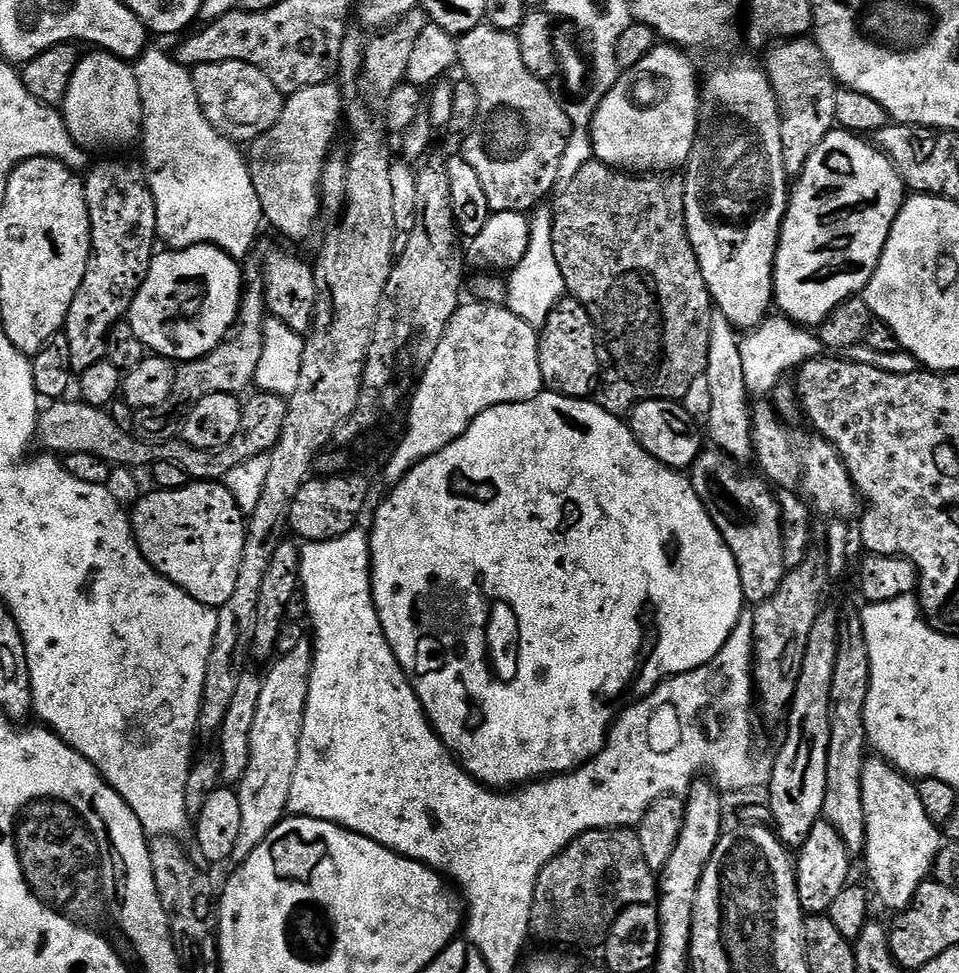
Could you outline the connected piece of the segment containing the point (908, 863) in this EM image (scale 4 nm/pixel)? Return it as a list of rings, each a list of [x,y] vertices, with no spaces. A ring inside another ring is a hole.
[[[868,758],[864,762],[862,810],[866,814],[862,859],[872,879],[871,891],[892,914],[899,914],[912,905],[918,886],[922,886],[933,871],[936,855],[942,847],[941,829],[926,818],[916,784],[893,764],[879,758]]]

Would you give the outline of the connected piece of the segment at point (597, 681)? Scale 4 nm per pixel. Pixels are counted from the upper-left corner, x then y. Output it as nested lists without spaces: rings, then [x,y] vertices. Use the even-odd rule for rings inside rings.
[[[545,390],[545,391],[543,391],[543,392],[541,392],[541,393],[540,393],[540,395],[539,395],[539,396],[536,396],[536,397],[534,397],[534,399],[533,399],[533,400],[527,400],[527,401],[526,401],[526,402],[518,402],[518,403],[517,403],[517,404],[503,404],[503,405],[502,405],[502,406],[494,406],[494,407],[493,407],[493,408],[491,408],[491,409],[490,409],[490,410],[486,410],[486,411],[485,411],[485,412],[483,412],[483,413],[482,413],[482,414],[478,414],[478,418],[474,418],[474,422],[473,422],[473,423],[472,423],[472,425],[471,425],[471,426],[470,426],[470,427],[468,427],[468,428],[467,428],[467,429],[466,429],[466,431],[465,431],[465,432],[464,432],[464,433],[463,433],[463,434],[462,434],[462,435],[461,435],[461,436],[459,436],[459,437],[458,437],[458,439],[457,439],[457,440],[455,440],[455,441],[454,441],[454,442],[450,442],[450,446],[446,446],[446,447],[445,447],[445,448],[443,448],[443,450],[441,450],[441,452],[439,452],[439,453],[438,453],[438,454],[434,454],[434,455],[433,455],[433,456],[431,456],[431,457],[430,457],[430,458],[426,458],[426,459],[425,459],[425,460],[423,460],[423,461],[422,461],[422,462],[418,462],[418,463],[417,463],[417,464],[416,464],[416,465],[415,465],[415,466],[413,466],[413,467],[412,467],[412,469],[411,469],[411,470],[410,470],[410,471],[409,471],[409,472],[407,472],[407,473],[406,473],[406,475],[404,475],[404,477],[402,477],[402,478],[401,478],[401,479],[400,479],[400,481],[398,481],[398,483],[396,483],[396,485],[395,485],[395,486],[394,486],[394,487],[393,487],[393,488],[392,488],[392,489],[391,489],[391,492],[392,492],[392,496],[388,496],[388,497],[386,497],[386,498],[385,498],[385,500],[384,500],[384,501],[382,501],[382,502],[381,502],[381,504],[380,504],[380,509],[378,509],[378,510],[377,510],[377,512],[376,512],[376,517],[374,517],[374,518],[373,518],[373,520],[372,520],[372,528],[371,528],[371,527],[370,527],[370,543],[371,543],[371,545],[372,545],[372,597],[373,597],[373,598],[374,598],[374,606],[375,606],[375,607],[376,607],[376,613],[377,613],[377,614],[378,614],[378,618],[379,618],[379,619],[380,619],[380,625],[381,625],[381,626],[382,626],[382,630],[383,630],[383,631],[384,631],[384,637],[385,637],[385,638],[386,638],[386,642],[390,642],[390,650],[391,650],[391,651],[392,651],[392,653],[393,653],[393,654],[394,654],[394,658],[398,658],[398,662],[399,662],[399,663],[400,663],[400,665],[401,665],[401,666],[402,666],[402,670],[403,670],[403,671],[404,671],[404,672],[405,672],[405,673],[406,673],[406,675],[408,675],[408,681],[410,681],[410,683],[412,683],[412,689],[414,689],[414,690],[415,690],[415,692],[416,692],[416,697],[417,697],[417,698],[418,698],[418,699],[419,699],[419,700],[420,700],[420,704],[421,704],[421,706],[423,706],[423,707],[424,707],[424,714],[425,714],[425,716],[427,716],[427,717],[428,717],[428,721],[430,721],[430,722],[431,722],[431,724],[432,724],[432,728],[433,728],[433,730],[434,730],[434,731],[435,731],[435,732],[436,732],[436,735],[437,735],[437,736],[439,736],[439,737],[440,737],[440,739],[441,739],[441,740],[443,740],[443,742],[444,742],[444,744],[445,744],[445,746],[447,746],[447,747],[448,747],[448,751],[449,751],[449,752],[451,752],[451,753],[452,753],[452,755],[453,755],[453,756],[455,756],[455,757],[456,757],[456,759],[457,759],[457,760],[459,760],[459,761],[460,761],[460,767],[462,767],[462,768],[465,768],[465,769],[466,769],[466,771],[467,771],[467,772],[468,772],[468,773],[470,773],[470,775],[472,775],[472,776],[473,776],[473,777],[474,777],[474,779],[475,779],[475,780],[479,780],[479,781],[480,781],[480,783],[481,783],[481,784],[484,784],[484,785],[485,785],[485,786],[487,786],[487,787],[488,787],[488,788],[490,788],[490,789],[493,789],[493,790],[512,790],[512,789],[515,789],[515,788],[516,788],[516,787],[517,787],[517,786],[527,786],[527,785],[529,785],[529,784],[531,784],[531,783],[533,783],[533,782],[535,782],[535,781],[537,781],[537,780],[543,780],[543,779],[545,779],[545,778],[547,778],[547,777],[549,777],[549,776],[558,776],[558,775],[561,775],[561,774],[563,774],[563,773],[565,773],[565,772],[573,772],[573,770],[574,770],[574,769],[575,769],[575,768],[580,768],[580,767],[582,767],[582,766],[583,766],[583,765],[584,765],[584,763],[585,763],[585,762],[586,762],[586,761],[588,761],[588,760],[593,760],[593,758],[595,758],[595,757],[596,757],[596,755],[597,755],[597,754],[599,754],[599,753],[600,753],[600,751],[602,751],[602,749],[604,749],[604,742],[605,742],[605,740],[607,740],[607,739],[608,739],[608,730],[609,730],[609,728],[611,728],[611,727],[612,727],[612,725],[613,725],[613,724],[615,724],[615,723],[616,723],[616,718],[617,718],[617,716],[619,716],[619,715],[620,715],[620,713],[621,713],[621,711],[622,711],[622,709],[623,709],[623,708],[624,708],[624,707],[625,707],[625,706],[627,706],[627,705],[630,705],[630,704],[634,704],[634,703],[636,703],[636,701],[637,701],[637,700],[639,700],[639,699],[641,699],[641,698],[643,698],[643,697],[645,697],[645,696],[649,696],[649,694],[650,694],[650,693],[651,693],[651,692],[652,692],[652,691],[654,691],[654,689],[655,689],[655,688],[657,688],[657,687],[658,687],[658,685],[659,685],[659,684],[660,684],[660,683],[662,683],[662,682],[663,682],[663,681],[666,681],[666,680],[671,680],[671,679],[672,679],[672,677],[673,677],[673,676],[681,676],[681,675],[682,675],[682,674],[686,674],[686,673],[687,673],[687,672],[689,672],[689,671],[690,671],[690,670],[694,670],[694,669],[695,669],[695,668],[700,668],[700,667],[702,667],[702,666],[703,666],[703,665],[704,665],[704,664],[708,664],[708,663],[709,663],[709,662],[711,662],[711,661],[712,661],[712,660],[713,660],[713,659],[714,659],[714,657],[715,657],[715,656],[716,656],[716,655],[717,655],[717,654],[719,654],[719,652],[720,652],[720,651],[721,651],[721,650],[722,650],[722,646],[726,646],[726,642],[727,642],[727,641],[728,641],[728,639],[729,639],[729,638],[730,638],[730,634],[731,634],[731,633],[732,633],[732,631],[733,631],[733,630],[734,630],[734,626],[735,626],[735,625],[736,625],[736,624],[737,624],[737,622],[738,622],[738,621],[739,621],[739,620],[740,620],[740,614],[741,614],[741,612],[743,612],[743,611],[745,611],[745,608],[746,608],[746,601],[745,601],[745,599],[744,599],[744,595],[743,595],[743,594],[742,594],[742,582],[741,582],[741,581],[740,581],[740,579],[739,579],[739,578],[738,578],[738,566],[737,566],[737,565],[736,565],[736,563],[735,563],[735,562],[734,562],[734,554],[730,554],[730,546],[726,546],[726,542],[725,542],[725,541],[724,541],[724,539],[723,539],[723,538],[722,538],[722,534],[721,534],[721,533],[720,533],[720,531],[719,531],[719,530],[718,530],[718,526],[714,526],[714,522],[713,522],[713,521],[712,521],[712,519],[711,519],[711,518],[710,518],[710,514],[706,514],[706,510],[705,510],[705,509],[704,509],[704,507],[703,507],[703,506],[702,506],[702,502],[701,502],[701,501],[700,501],[700,499],[699,499],[699,498],[698,498],[698,494],[694,494],[694,486],[693,486],[693,485],[692,485],[692,481],[691,481],[691,479],[689,479],[689,477],[688,477],[688,476],[687,476],[687,475],[685,475],[685,473],[684,473],[684,472],[683,472],[683,471],[680,471],[680,470],[677,470],[677,469],[674,469],[674,468],[667,468],[667,466],[665,466],[665,464],[663,464],[663,463],[662,463],[662,462],[658,462],[658,458],[654,458],[654,457],[653,457],[653,456],[652,456],[652,455],[650,455],[650,454],[649,454],[649,453],[648,453],[648,452],[647,452],[647,451],[646,451],[646,449],[645,449],[645,448],[644,448],[644,447],[642,447],[642,446],[641,446],[641,445],[640,445],[640,444],[639,444],[639,443],[638,443],[638,441],[636,441],[636,439],[635,439],[635,438],[634,438],[634,434],[633,434],[633,433],[632,433],[632,429],[631,429],[631,427],[629,427],[629,425],[628,425],[628,424],[627,424],[627,423],[625,423],[625,421],[624,421],[624,420],[623,420],[623,419],[621,419],[621,417],[618,417],[618,416],[616,416],[616,415],[615,415],[615,414],[614,414],[614,413],[613,413],[613,412],[607,412],[607,410],[605,410],[605,409],[604,409],[604,408],[603,408],[603,407],[602,407],[602,406],[601,406],[601,405],[600,405],[600,404],[599,404],[599,402],[593,402],[593,401],[592,401],[592,400],[591,400],[591,399],[588,399],[588,398],[577,398],[577,397],[574,397],[574,396],[559,396],[559,394],[557,394],[557,393],[556,393],[556,392],[550,392],[550,391],[547,391],[547,390]],[[588,500],[612,500],[612,501],[610,501],[610,502],[609,502],[609,504],[608,504],[608,512],[607,512],[607,510],[606,510],[606,509],[604,509],[604,508],[599,508],[599,506],[598,506],[598,505],[596,505],[596,504],[591,504],[591,502],[590,502],[590,501],[588,501]]]

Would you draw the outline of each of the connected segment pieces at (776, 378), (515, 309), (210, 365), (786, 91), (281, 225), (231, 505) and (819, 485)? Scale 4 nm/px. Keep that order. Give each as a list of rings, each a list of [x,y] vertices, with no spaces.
[[[783,314],[773,315],[763,320],[756,328],[751,329],[741,339],[740,349],[742,350],[742,370],[746,377],[746,386],[749,393],[758,398],[771,397],[775,388],[785,379],[784,372],[793,373],[807,360],[819,360],[822,356],[819,335],[807,327],[795,324]]]
[[[537,207],[530,221],[530,242],[526,249],[526,256],[507,277],[508,298],[506,306],[514,314],[518,314],[518,318],[522,318],[522,322],[539,330],[543,328],[546,318],[550,318],[550,314],[556,308],[556,303],[565,299],[566,289],[562,270],[558,270],[558,258],[554,258],[551,207]]]
[[[259,263],[243,265],[244,287],[240,297],[240,309],[236,315],[236,322],[228,334],[227,340],[216,347],[213,352],[206,354],[197,360],[187,361],[183,366],[176,368],[176,381],[172,387],[172,394],[162,406],[153,408],[142,408],[136,412],[136,421],[132,423],[132,432],[138,440],[149,440],[151,444],[161,444],[164,440],[171,440],[181,431],[182,414],[187,413],[196,404],[202,402],[208,395],[226,394],[236,396],[240,392],[247,393],[255,381],[255,372],[258,370],[258,362],[261,361],[263,350],[263,328],[264,322],[269,318],[268,304],[264,301],[264,269]]]
[[[797,38],[777,42],[767,49],[768,80],[780,107],[782,130],[782,162],[789,178],[798,178],[810,162],[810,154],[822,146],[822,142],[837,127],[836,93],[838,81],[832,75],[832,67],[826,62],[815,39]]]
[[[329,82],[327,84],[319,84],[318,86],[306,86],[306,90],[298,90],[294,95],[287,97],[284,101],[284,109],[280,111],[278,122],[274,122],[274,126],[270,130],[266,130],[261,136],[258,136],[255,140],[251,141],[249,148],[252,149],[247,149],[246,152],[250,178],[254,182],[254,190],[258,194],[258,202],[262,202],[265,221],[267,221],[269,225],[272,223],[288,240],[306,239],[307,236],[311,234],[312,227],[316,224],[316,219],[321,219],[322,216],[322,209],[320,206],[320,175],[324,169],[325,162],[328,161],[328,157],[333,151],[332,143],[336,140],[336,127],[340,124],[340,116],[342,120],[342,108],[340,112],[340,92],[334,85],[335,83]]]
[[[210,480],[188,482],[180,489],[153,491],[149,496],[148,493],[141,495],[130,512],[132,535],[136,537],[140,553],[146,562],[150,562],[154,571],[174,582],[174,586],[190,594],[190,598],[208,608],[220,609],[230,599],[230,594],[234,594],[246,531],[246,516],[234,500],[234,494],[225,483]]]
[[[771,403],[752,404],[752,450],[754,460],[760,463],[759,471],[780,490],[791,489],[792,483],[800,480],[799,495],[807,501],[813,513],[821,512],[827,518],[855,517],[861,511],[862,501],[838,450],[834,450],[834,446],[821,436],[807,436],[804,432],[795,435],[791,430],[777,416]]]

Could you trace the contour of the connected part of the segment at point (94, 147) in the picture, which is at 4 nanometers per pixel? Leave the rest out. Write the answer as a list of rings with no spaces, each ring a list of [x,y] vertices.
[[[92,50],[89,56],[85,55],[80,64],[74,70],[70,78],[70,86],[67,94],[64,95],[62,105],[62,115],[64,125],[74,138],[74,142],[81,145],[85,152],[95,154],[112,154],[115,148],[124,148],[127,144],[132,144],[140,136],[140,127],[146,124],[146,100],[142,97],[142,90],[136,81],[136,73],[133,65],[127,60],[119,60],[116,56],[111,56],[103,50]]]

